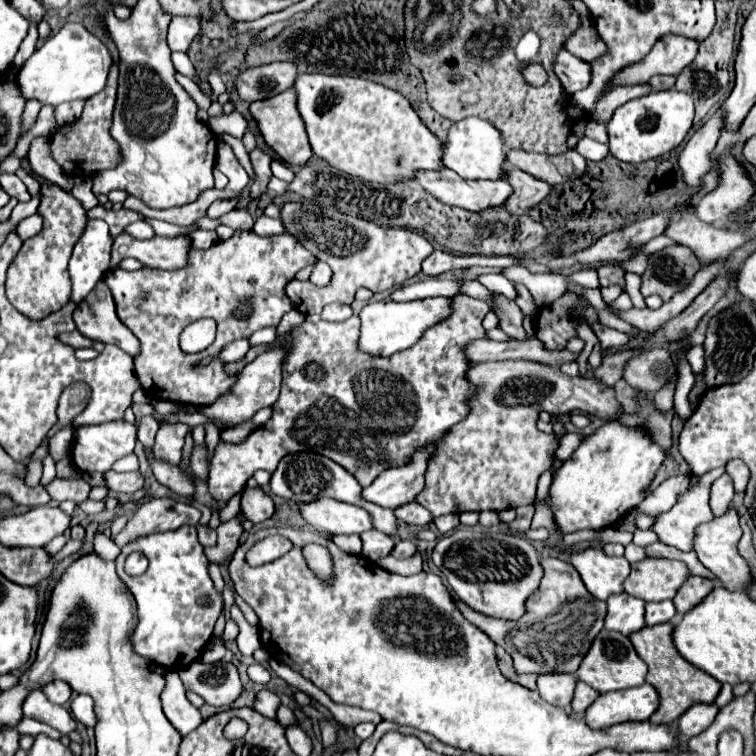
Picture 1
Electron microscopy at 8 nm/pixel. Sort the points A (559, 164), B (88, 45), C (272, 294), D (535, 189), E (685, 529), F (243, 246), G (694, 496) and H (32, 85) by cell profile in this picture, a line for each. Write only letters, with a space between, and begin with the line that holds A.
A
B H
C F
D
E G

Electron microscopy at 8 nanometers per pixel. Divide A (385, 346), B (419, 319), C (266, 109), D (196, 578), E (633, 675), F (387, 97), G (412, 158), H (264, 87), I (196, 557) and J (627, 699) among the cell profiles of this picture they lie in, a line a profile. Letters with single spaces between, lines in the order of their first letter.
A B
C
D I
E
F G
H
J

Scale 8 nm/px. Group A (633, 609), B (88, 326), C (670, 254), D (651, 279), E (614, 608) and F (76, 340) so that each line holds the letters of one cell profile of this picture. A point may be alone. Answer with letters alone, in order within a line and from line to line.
A E
B
C D
F

